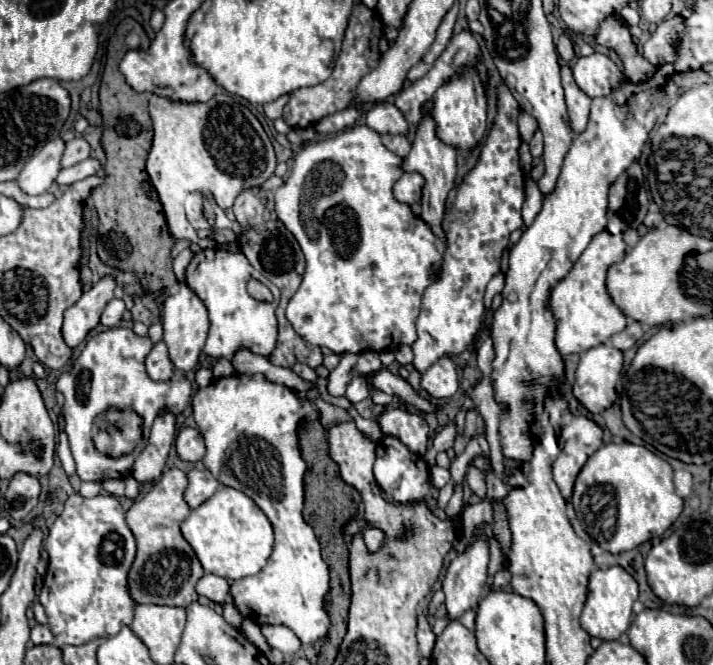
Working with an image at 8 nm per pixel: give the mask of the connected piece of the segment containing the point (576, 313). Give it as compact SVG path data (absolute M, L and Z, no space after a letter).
M609 231L597 233L581 257L575 261L571 271L553 287L551 291L551 311L557 321L555 345L563 357L573 353L583 353L589 347L609 343L611 335L619 333L627 325L627 317L613 303L605 289L607 269L613 263L619 263L625 256L623 235L613 235Z

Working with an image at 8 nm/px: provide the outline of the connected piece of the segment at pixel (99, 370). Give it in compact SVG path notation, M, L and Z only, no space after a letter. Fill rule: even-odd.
M127 327L101 331L87 341L81 355L73 361L73 367L67 373L61 373L61 377L57 379L55 387L65 397L65 401L63 401L65 433L69 437L69 447L71 447L71 453L73 453L73 459L77 465L77 475L81 477L81 481L105 481L105 479L129 477L137 455L145 449L149 429L151 429L153 419L157 417L157 411L161 407L183 411L189 405L191 383L186 378L179 380L178 383L157 382L149 379L149 375L145 371L145 357L149 355L151 347L153 347L153 343L149 341L149 337L137 337L133 333L133 329L127 329ZM133 369L135 371L139 369L139 377L131 377ZM81 371L89 371L89 375L91 375L87 391L83 391ZM111 407L115 407L115 409L127 407L143 419L143 439L139 441L137 449L133 453L117 457L117 459L97 453L95 445L93 445L93 437L91 437L93 419Z

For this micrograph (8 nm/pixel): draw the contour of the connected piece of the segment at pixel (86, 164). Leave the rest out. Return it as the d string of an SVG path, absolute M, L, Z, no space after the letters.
M89 157L89 159L81 161L81 163L77 163L77 165L69 167L69 169L61 169L59 175L57 175L57 183L59 185L69 185L69 183L81 181L81 179L85 179L89 175L95 175L99 169L101 169L101 163L97 159L93 159L93 157Z

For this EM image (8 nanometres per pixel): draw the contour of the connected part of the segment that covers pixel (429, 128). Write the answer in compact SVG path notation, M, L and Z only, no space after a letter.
M427 101L423 107L423 119L417 125L411 153L403 161L403 171L417 171L423 175L425 189L423 189L423 201L421 201L423 205L421 219L433 229L433 233L441 239L441 243L445 243L445 235L441 235L441 219L445 211L447 193L451 191L453 181L455 181L455 149L437 137L437 125L431 117L431 111L433 111L433 101Z

